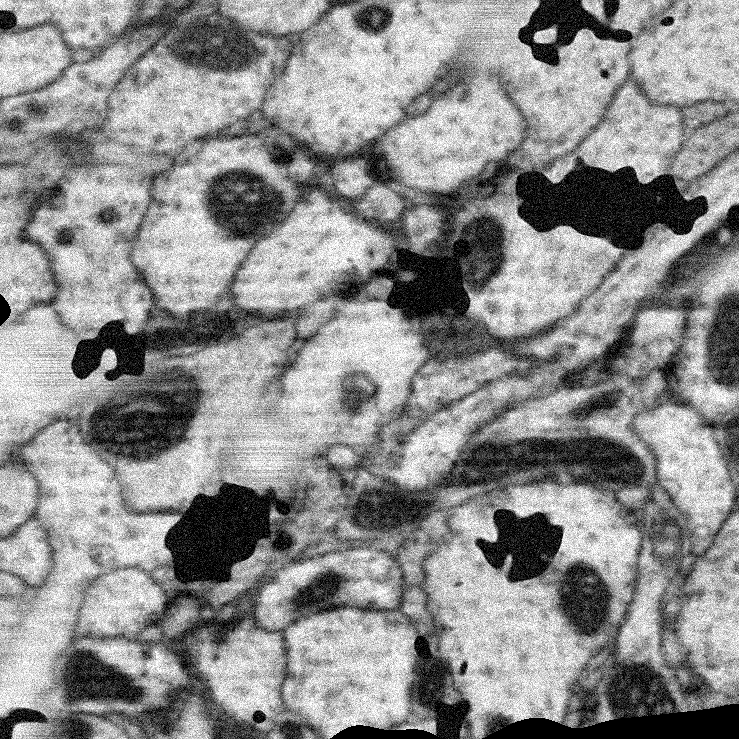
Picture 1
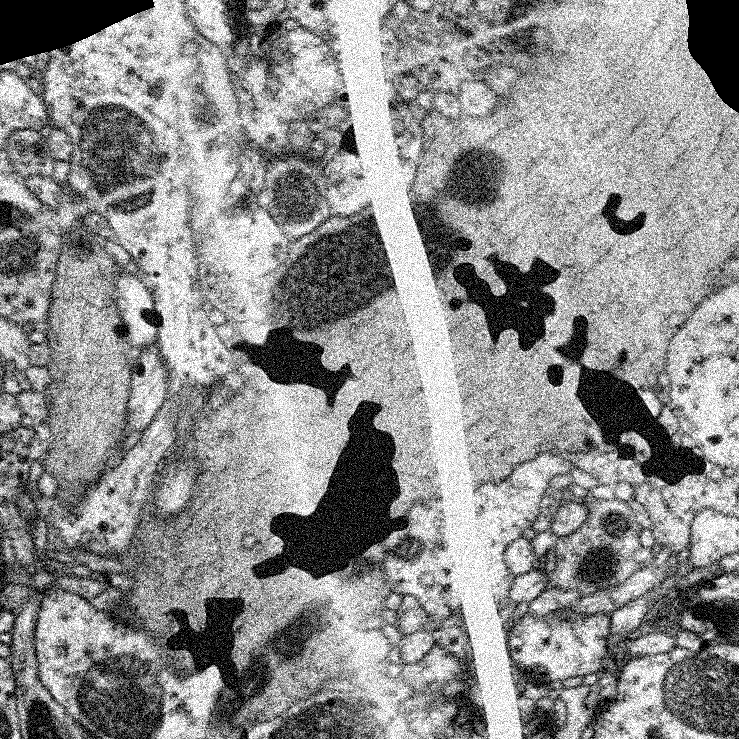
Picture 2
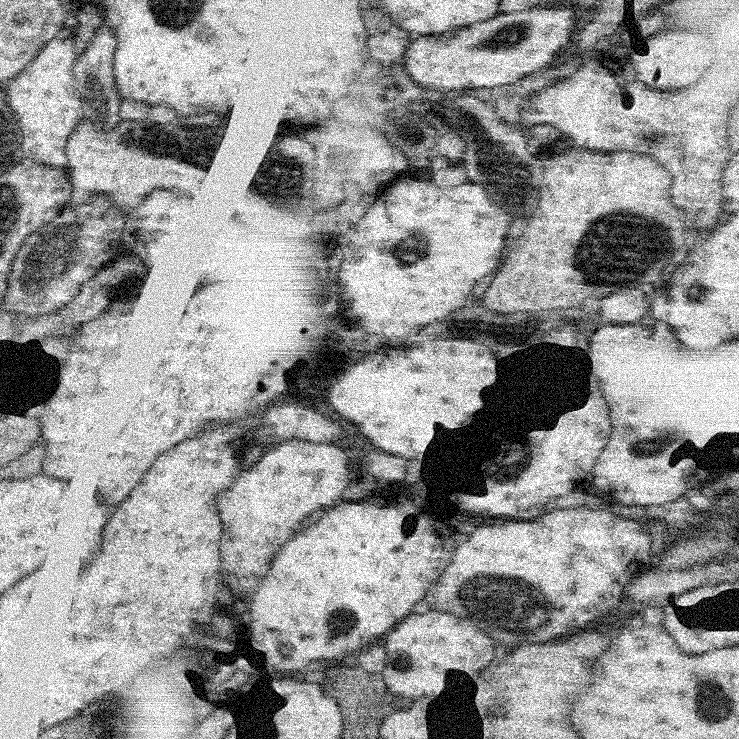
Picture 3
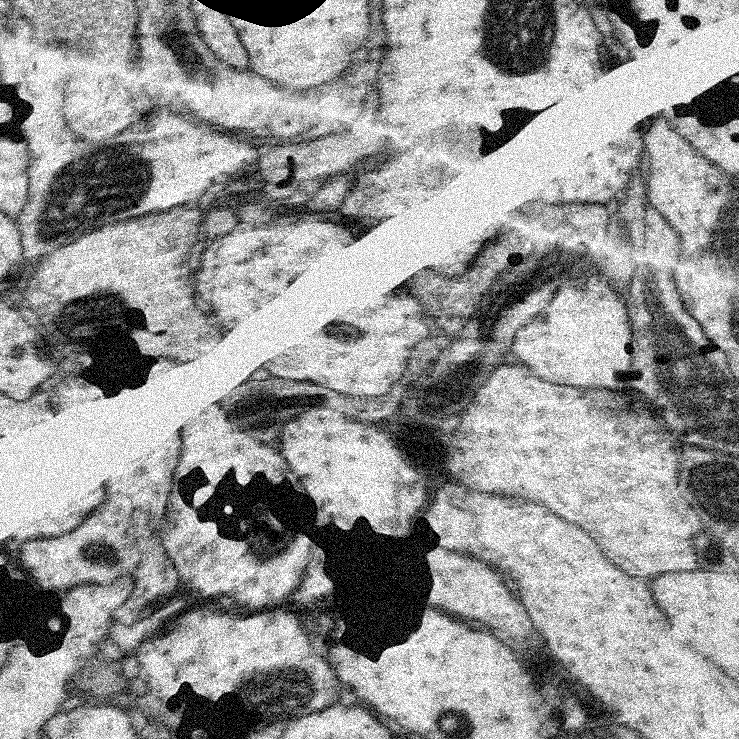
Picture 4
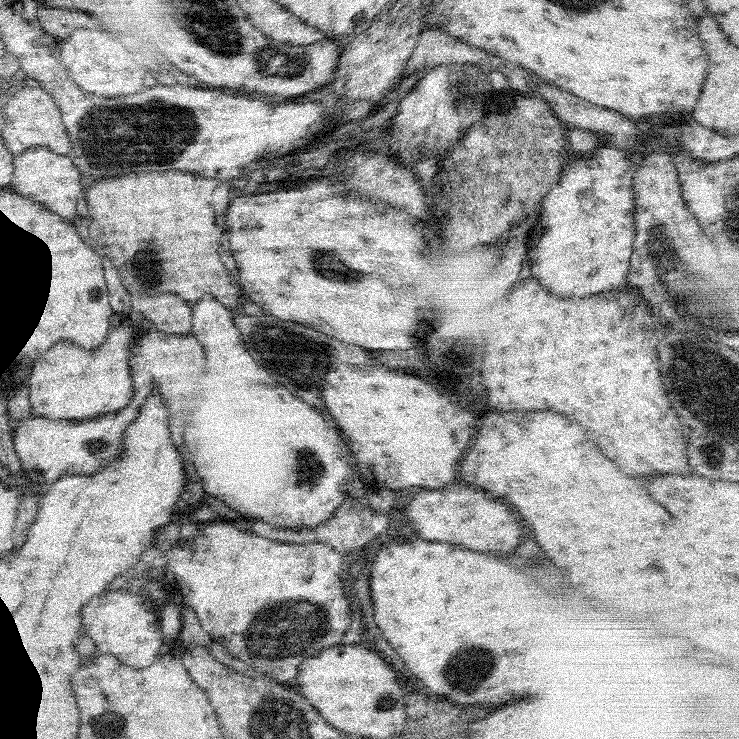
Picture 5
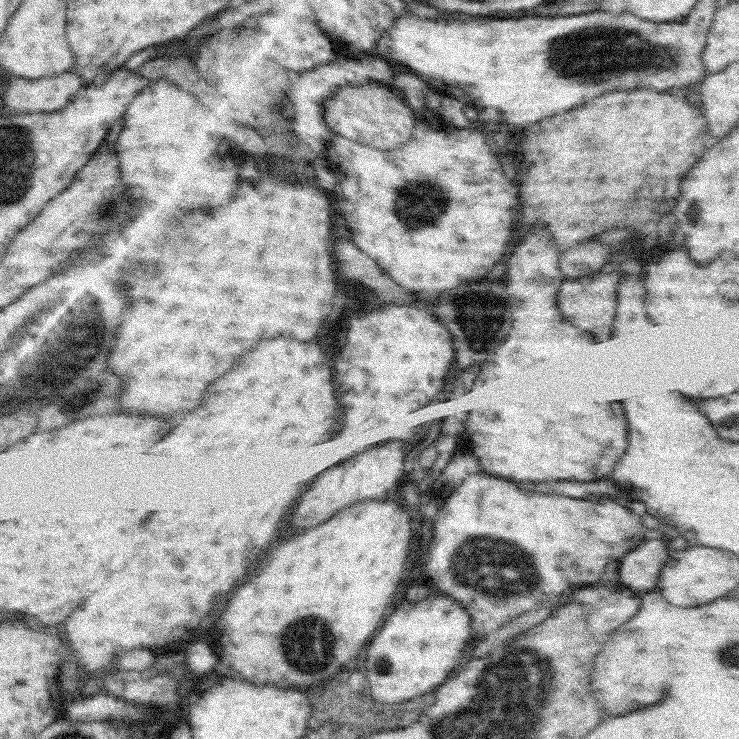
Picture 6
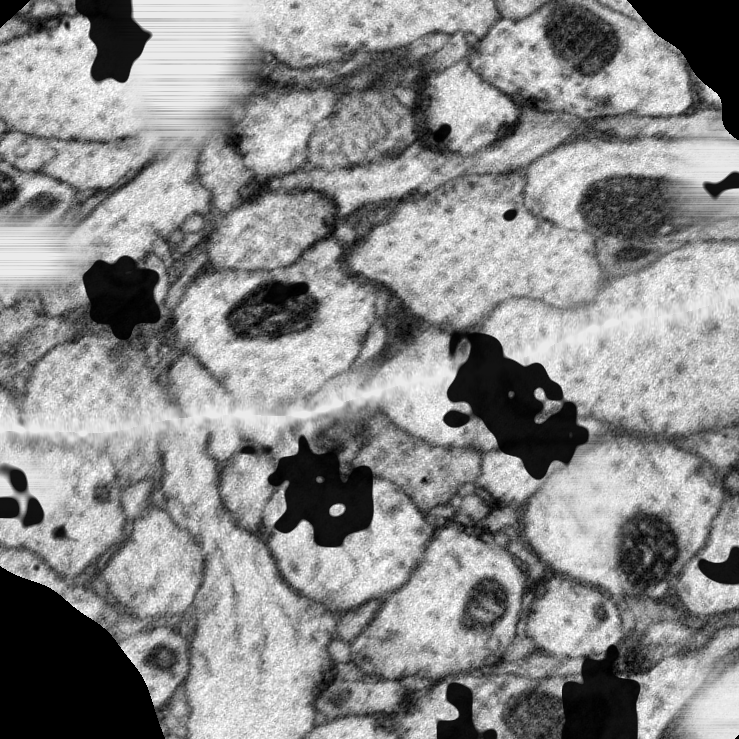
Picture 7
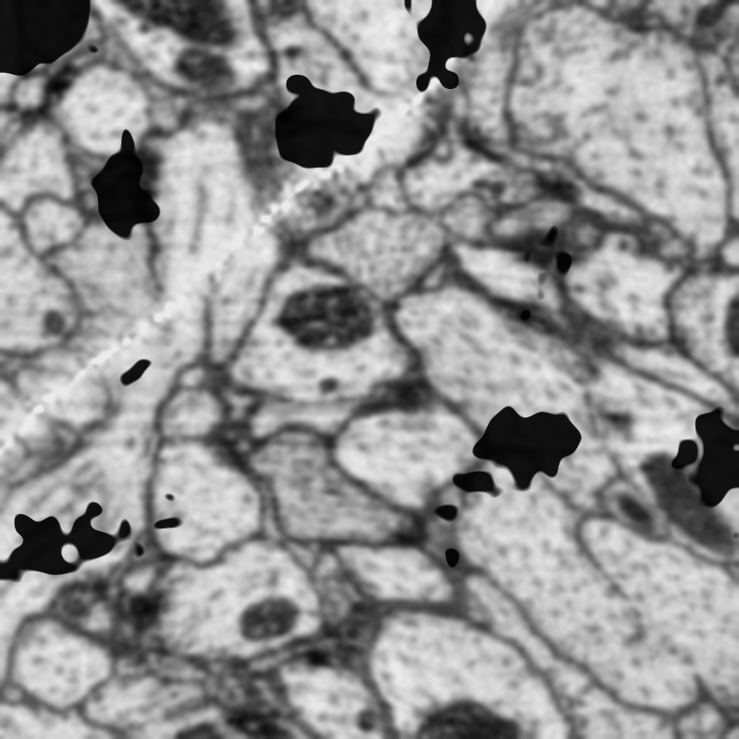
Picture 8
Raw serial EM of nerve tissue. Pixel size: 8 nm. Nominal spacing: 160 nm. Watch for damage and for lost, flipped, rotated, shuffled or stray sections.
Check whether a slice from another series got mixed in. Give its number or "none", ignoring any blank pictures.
2

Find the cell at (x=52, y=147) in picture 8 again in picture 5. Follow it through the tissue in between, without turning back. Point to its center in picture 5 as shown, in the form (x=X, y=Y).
(x=33, y=120)

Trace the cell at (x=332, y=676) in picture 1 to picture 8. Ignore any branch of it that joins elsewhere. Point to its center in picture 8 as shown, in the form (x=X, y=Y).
(x=377, y=4)

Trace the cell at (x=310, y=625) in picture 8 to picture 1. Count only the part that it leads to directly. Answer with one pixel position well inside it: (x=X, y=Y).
(x=198, y=78)

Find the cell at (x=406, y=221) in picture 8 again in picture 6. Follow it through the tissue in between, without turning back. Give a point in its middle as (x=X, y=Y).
(x=377, y=118)

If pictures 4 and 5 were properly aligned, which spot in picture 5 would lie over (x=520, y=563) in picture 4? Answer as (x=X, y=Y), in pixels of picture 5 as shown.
(x=543, y=488)

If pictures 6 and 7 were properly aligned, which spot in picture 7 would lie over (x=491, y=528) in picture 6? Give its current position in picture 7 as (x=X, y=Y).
(x=466, y=594)

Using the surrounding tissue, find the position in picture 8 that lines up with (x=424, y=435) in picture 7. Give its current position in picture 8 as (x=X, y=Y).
(x=333, y=479)

